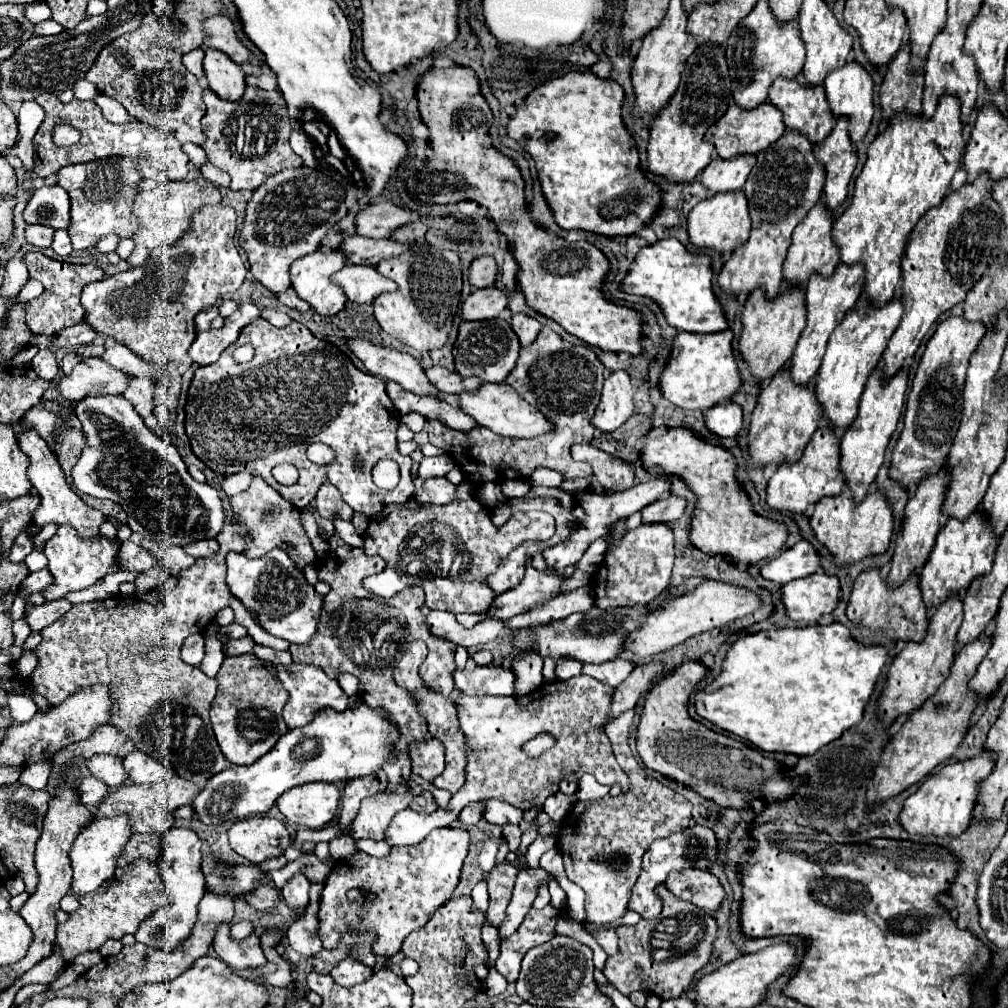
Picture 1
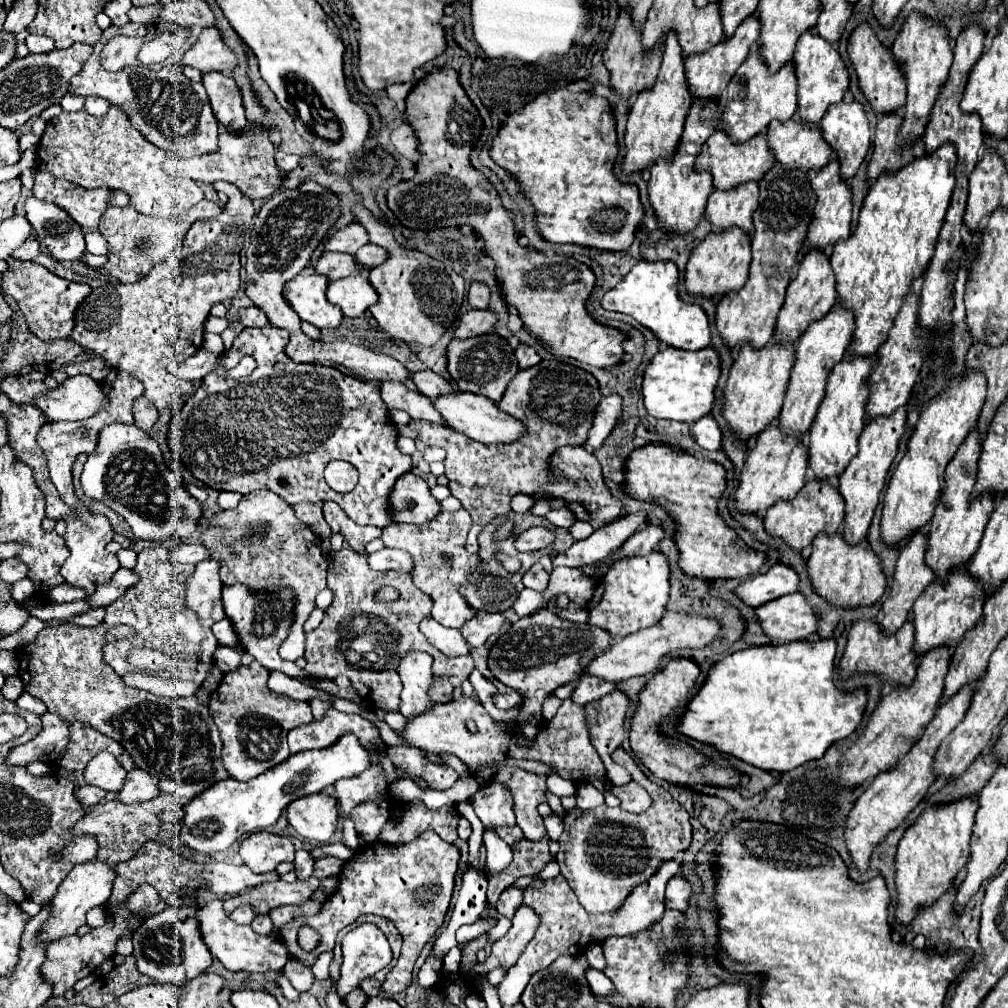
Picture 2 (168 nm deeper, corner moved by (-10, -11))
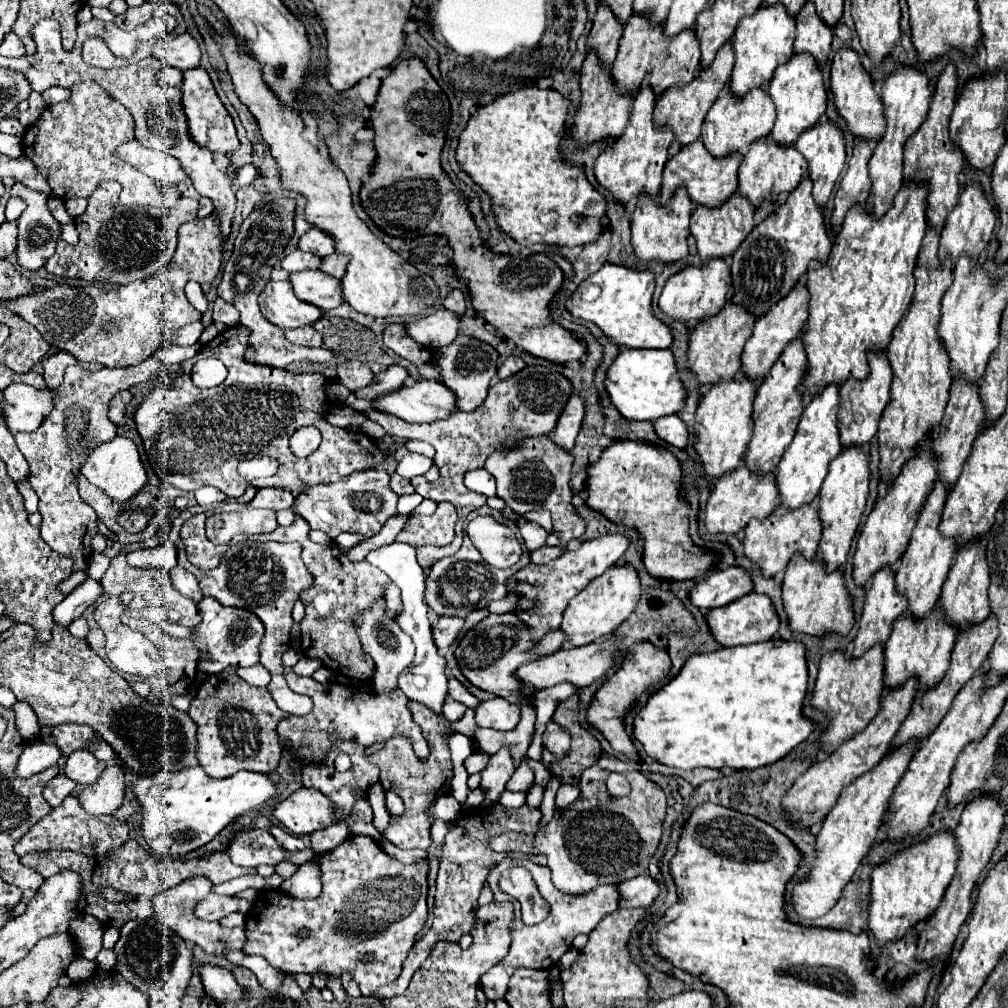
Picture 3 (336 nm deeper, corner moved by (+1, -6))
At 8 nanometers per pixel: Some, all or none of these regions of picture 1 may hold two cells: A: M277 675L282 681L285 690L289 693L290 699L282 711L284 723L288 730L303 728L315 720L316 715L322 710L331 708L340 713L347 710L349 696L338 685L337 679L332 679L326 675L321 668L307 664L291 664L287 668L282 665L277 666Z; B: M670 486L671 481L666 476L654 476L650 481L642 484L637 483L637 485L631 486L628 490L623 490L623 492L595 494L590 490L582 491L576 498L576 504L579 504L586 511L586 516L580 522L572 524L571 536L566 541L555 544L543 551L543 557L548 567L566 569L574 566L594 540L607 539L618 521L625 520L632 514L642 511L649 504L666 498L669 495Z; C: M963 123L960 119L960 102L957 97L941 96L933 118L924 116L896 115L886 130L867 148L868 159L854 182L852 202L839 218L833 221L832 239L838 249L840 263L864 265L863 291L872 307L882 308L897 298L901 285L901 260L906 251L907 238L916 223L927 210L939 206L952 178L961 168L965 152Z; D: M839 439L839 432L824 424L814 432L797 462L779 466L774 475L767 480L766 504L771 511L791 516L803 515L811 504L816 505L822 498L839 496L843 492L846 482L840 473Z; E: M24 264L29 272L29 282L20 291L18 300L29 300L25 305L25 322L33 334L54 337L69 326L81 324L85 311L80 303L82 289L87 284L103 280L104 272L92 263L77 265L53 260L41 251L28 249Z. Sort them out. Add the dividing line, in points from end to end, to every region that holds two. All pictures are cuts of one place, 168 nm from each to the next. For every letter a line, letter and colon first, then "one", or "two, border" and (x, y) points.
A: one
B: one
C: one
D: one
E: two, border (29, 278), (33, 277), (36, 279), (42, 287), (41, 292), (35, 298), (29, 300)

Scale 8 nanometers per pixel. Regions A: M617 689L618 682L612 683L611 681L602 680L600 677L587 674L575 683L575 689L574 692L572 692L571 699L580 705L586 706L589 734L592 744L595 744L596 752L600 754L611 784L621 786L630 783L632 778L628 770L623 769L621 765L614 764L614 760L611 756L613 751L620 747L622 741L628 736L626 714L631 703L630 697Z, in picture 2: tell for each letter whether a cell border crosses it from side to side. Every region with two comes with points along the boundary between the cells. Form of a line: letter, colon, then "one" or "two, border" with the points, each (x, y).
A: two, border (617, 690), (601, 697), (585, 705)

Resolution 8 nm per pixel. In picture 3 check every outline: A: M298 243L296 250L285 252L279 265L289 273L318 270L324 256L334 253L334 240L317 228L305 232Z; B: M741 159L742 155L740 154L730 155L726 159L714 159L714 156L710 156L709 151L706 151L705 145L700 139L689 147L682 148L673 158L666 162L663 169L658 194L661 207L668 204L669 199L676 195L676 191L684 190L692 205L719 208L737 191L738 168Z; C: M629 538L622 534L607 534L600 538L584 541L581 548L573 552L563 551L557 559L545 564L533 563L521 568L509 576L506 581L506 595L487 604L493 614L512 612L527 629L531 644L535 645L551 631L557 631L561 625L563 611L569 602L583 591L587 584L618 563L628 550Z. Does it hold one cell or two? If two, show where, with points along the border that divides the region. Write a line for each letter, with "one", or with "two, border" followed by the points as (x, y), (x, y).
A: two, border (297, 249), (310, 251), (321, 259)
B: one
C: two, border (506, 595), (510, 593), (517, 598), (512, 611)

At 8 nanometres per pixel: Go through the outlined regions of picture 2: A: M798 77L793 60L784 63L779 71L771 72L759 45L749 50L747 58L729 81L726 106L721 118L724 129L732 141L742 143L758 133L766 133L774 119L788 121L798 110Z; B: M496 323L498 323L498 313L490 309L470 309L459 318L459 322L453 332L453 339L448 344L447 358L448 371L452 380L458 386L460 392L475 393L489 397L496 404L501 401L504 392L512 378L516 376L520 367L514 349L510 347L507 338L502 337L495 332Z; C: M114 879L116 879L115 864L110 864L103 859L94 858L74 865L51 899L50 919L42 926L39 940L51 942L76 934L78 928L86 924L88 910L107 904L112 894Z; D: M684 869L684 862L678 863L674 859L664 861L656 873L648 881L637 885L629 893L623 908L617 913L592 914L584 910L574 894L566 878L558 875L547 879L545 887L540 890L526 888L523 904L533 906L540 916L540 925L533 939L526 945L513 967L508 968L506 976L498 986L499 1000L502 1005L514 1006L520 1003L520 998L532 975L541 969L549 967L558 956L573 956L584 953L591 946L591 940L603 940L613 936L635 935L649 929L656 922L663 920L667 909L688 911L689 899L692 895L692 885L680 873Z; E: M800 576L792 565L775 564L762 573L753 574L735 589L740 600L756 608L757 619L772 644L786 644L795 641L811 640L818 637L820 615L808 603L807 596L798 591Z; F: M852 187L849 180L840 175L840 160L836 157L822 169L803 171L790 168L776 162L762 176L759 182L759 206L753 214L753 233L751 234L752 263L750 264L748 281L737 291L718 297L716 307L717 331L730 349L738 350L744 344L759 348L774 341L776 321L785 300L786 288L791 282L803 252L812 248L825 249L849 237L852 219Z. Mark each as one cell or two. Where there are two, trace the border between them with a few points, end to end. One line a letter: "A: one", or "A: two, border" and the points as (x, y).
A: one
B: two, border (493, 331), (468, 338), (453, 338)
C: one
D: two, border (679, 874), (676, 874), (666, 884), (664, 904), (667, 908)
E: two, border (797, 591), (777, 596), (756, 608)
F: two, border (808, 172), (816, 203), (802, 252)

